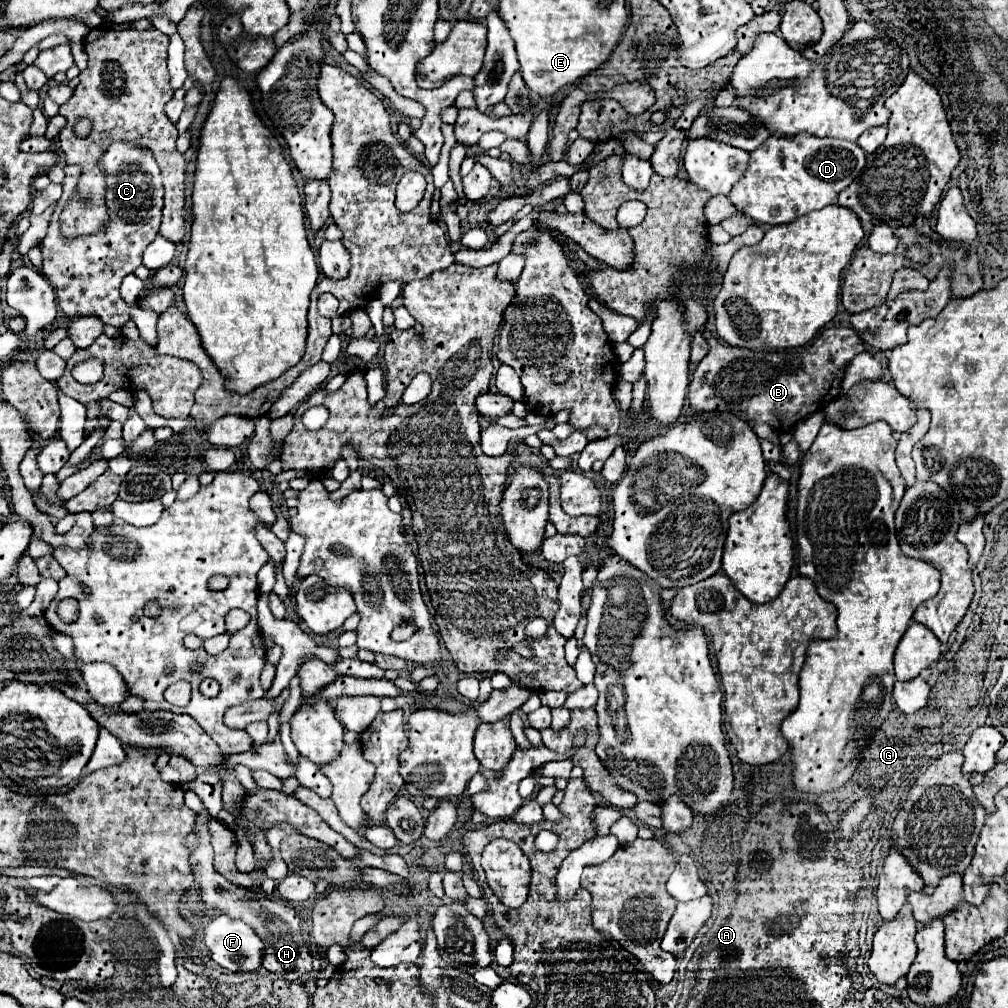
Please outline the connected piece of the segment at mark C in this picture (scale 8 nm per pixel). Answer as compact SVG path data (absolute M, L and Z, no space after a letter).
M114 142L106 148L106 152L102 154L102 162L100 162L100 170L106 172L106 208L110 214L110 222L102 232L96 234L88 234L88 236L78 236L74 240L66 238L60 232L60 212L62 208L68 204L74 186L78 184L80 178L80 169L77 165L64 166L64 194L56 204L56 210L52 214L52 222L48 228L46 238L40 244L42 256L44 256L44 264L42 264L42 274L54 284L56 290L56 298L58 298L58 306L66 316L96 316L100 318L104 324L112 324L116 328L120 328L122 324L126 324L130 320L128 316L128 304L120 298L120 282L126 274L132 274L140 264L142 264L142 254L146 250L146 246L156 238L158 228L160 228L160 218L162 218L162 176L160 176L160 168L154 160L154 154L148 148L138 148L130 142Z

